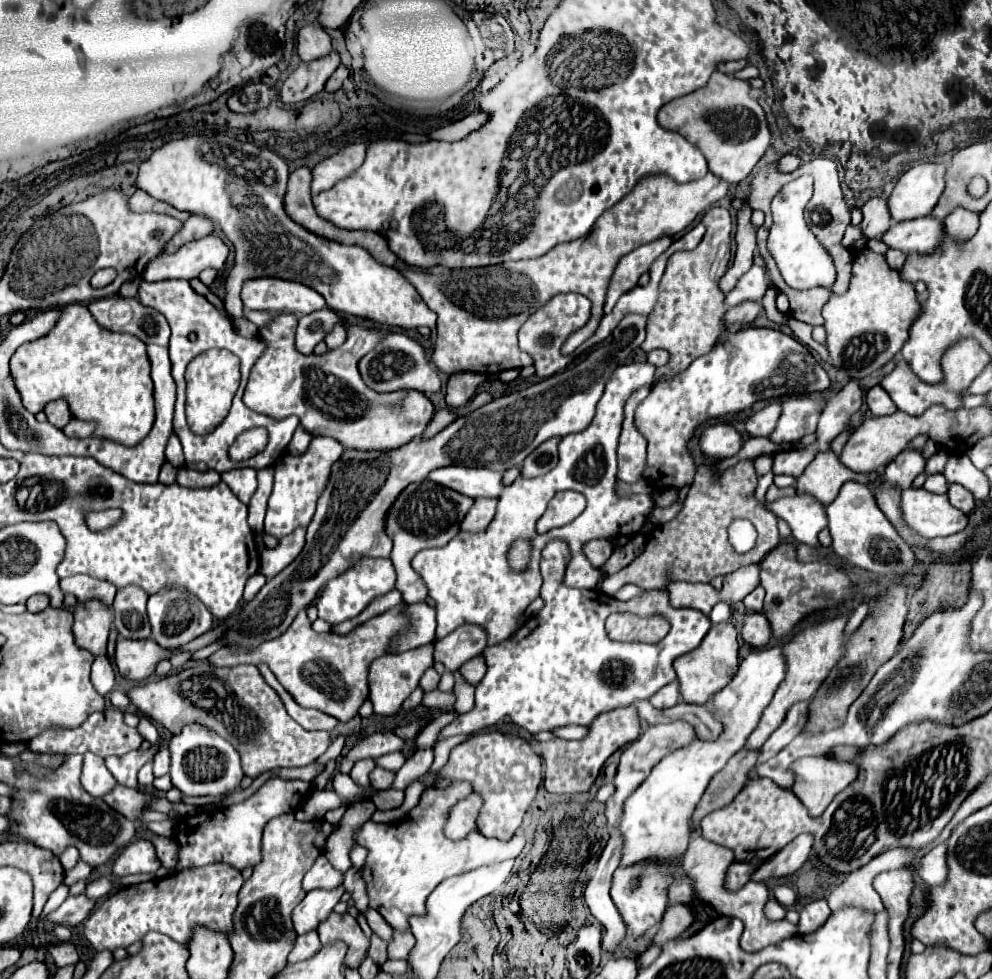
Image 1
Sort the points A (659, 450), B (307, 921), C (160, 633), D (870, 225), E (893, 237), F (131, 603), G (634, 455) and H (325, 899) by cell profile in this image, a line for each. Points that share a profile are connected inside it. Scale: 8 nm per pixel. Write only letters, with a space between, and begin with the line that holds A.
A
B H
C
D
E
F
G

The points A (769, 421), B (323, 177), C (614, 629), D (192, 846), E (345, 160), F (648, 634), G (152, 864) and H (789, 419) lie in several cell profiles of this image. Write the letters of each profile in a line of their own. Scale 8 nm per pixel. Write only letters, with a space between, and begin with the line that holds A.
A
B E
C F
D
G
H

